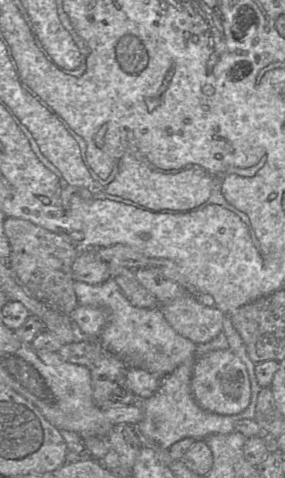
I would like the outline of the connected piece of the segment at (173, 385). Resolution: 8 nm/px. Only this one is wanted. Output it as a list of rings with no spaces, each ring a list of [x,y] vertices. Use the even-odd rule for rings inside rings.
[[[221,331],[212,341],[197,345],[194,357],[188,358],[170,374],[160,377],[159,387],[151,397],[138,399],[143,419],[135,426],[141,435],[163,449],[169,449],[174,443],[184,438],[203,440],[210,435],[232,433],[237,422],[254,419],[257,399],[253,401],[252,397],[248,407],[235,415],[220,415],[206,411],[200,408],[193,398],[191,377],[196,358],[214,350],[225,349],[229,349],[229,344],[225,334]]]

